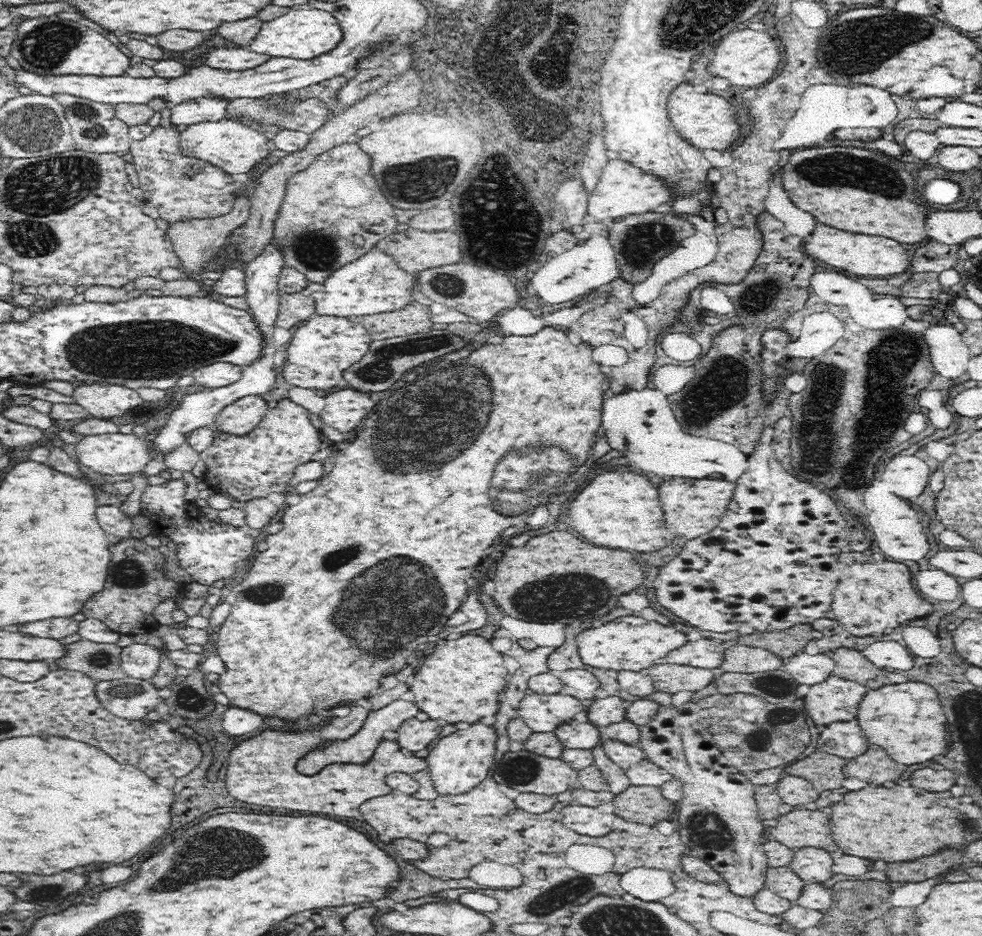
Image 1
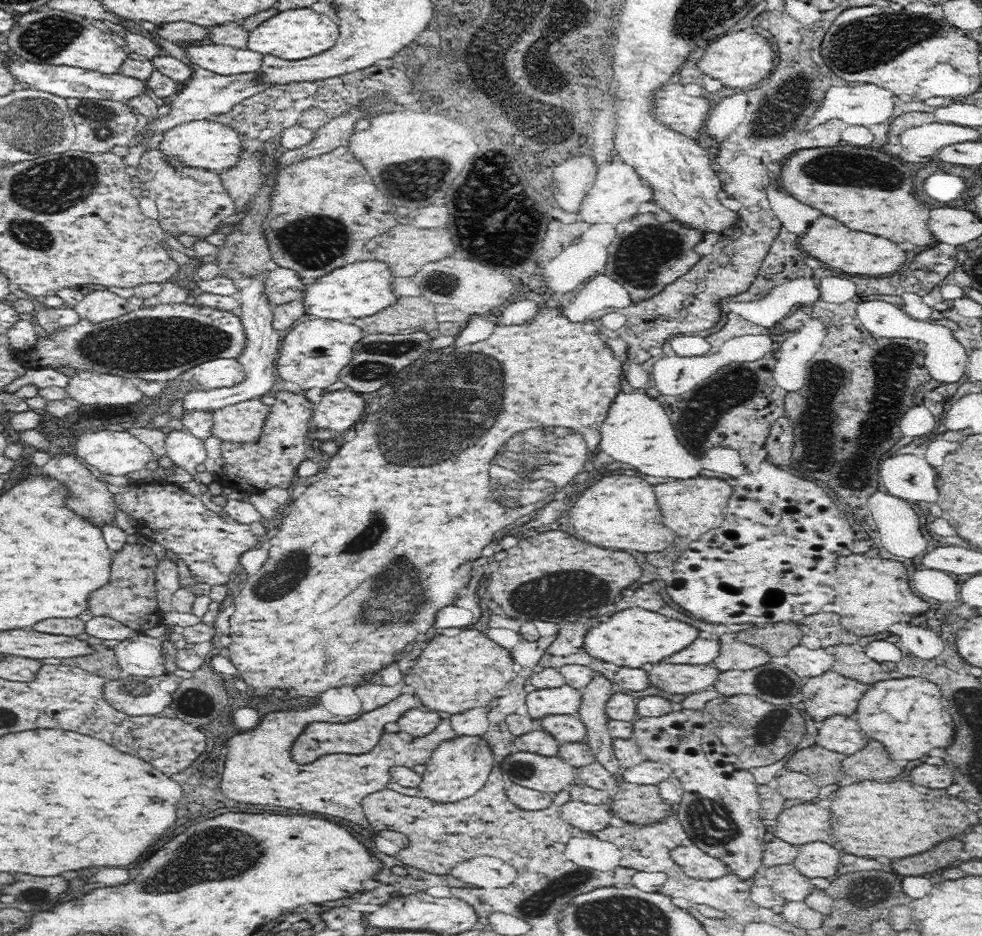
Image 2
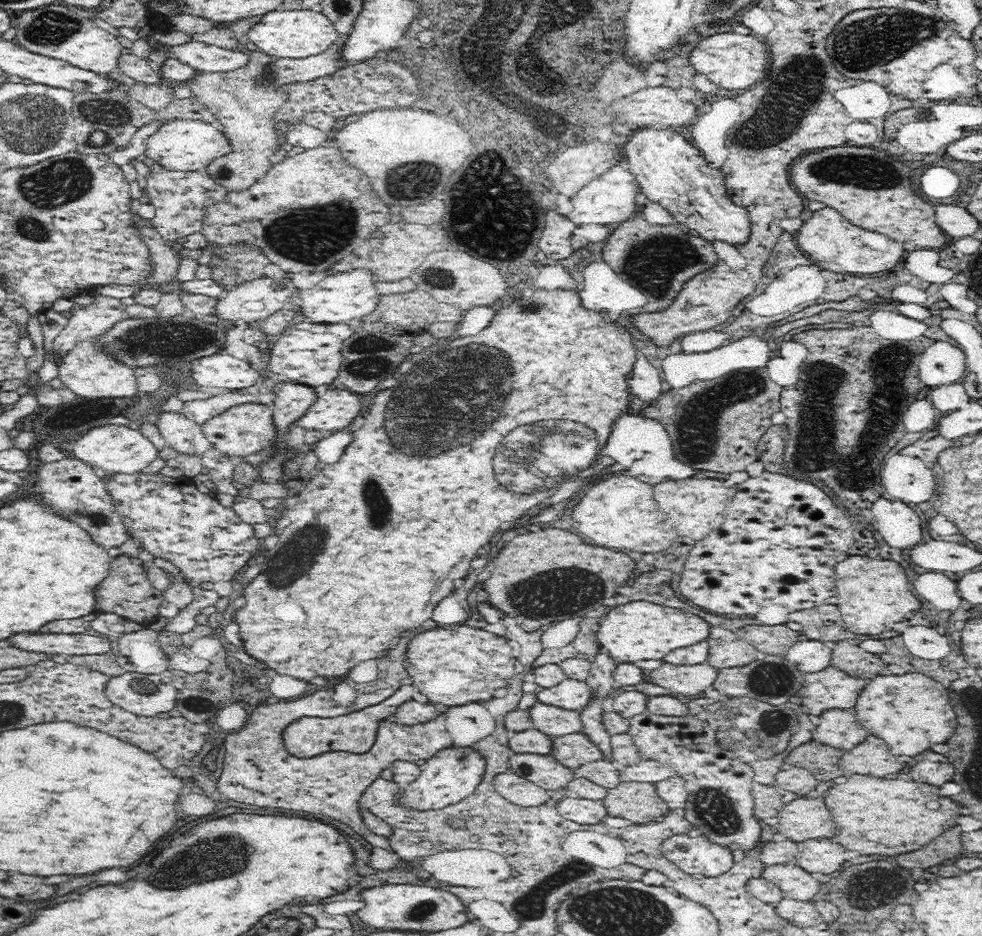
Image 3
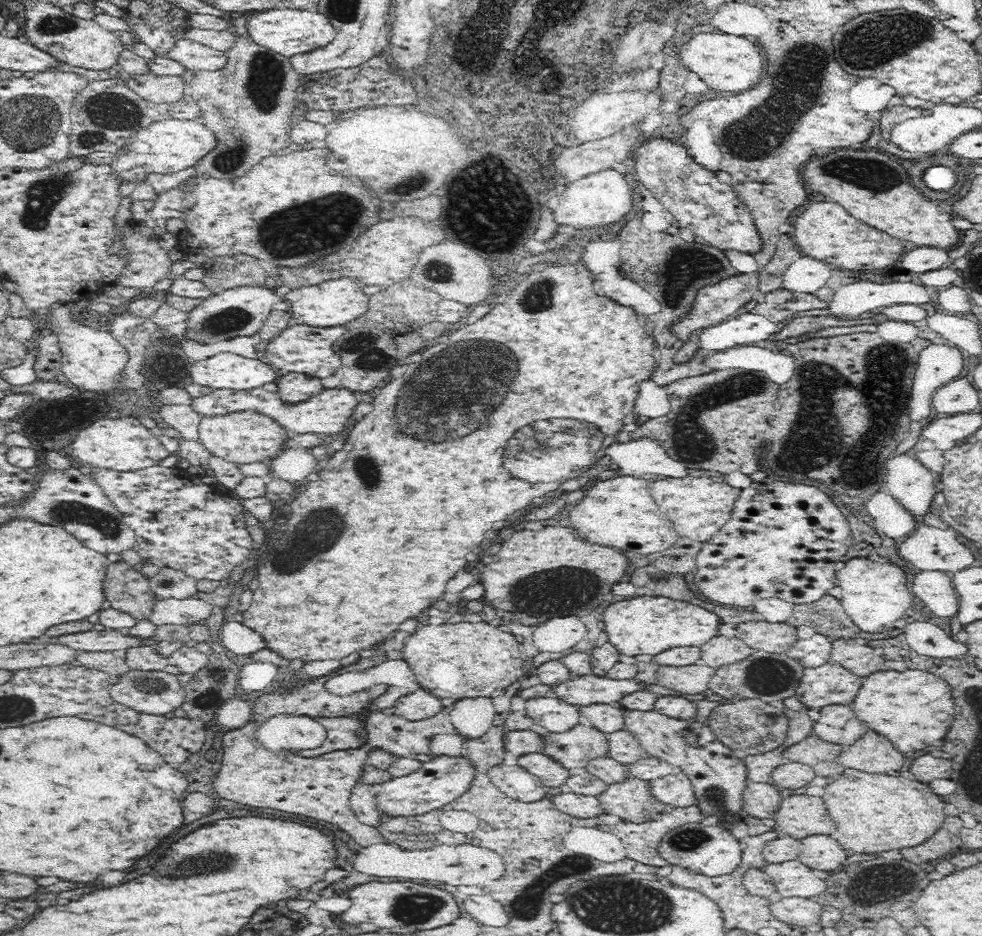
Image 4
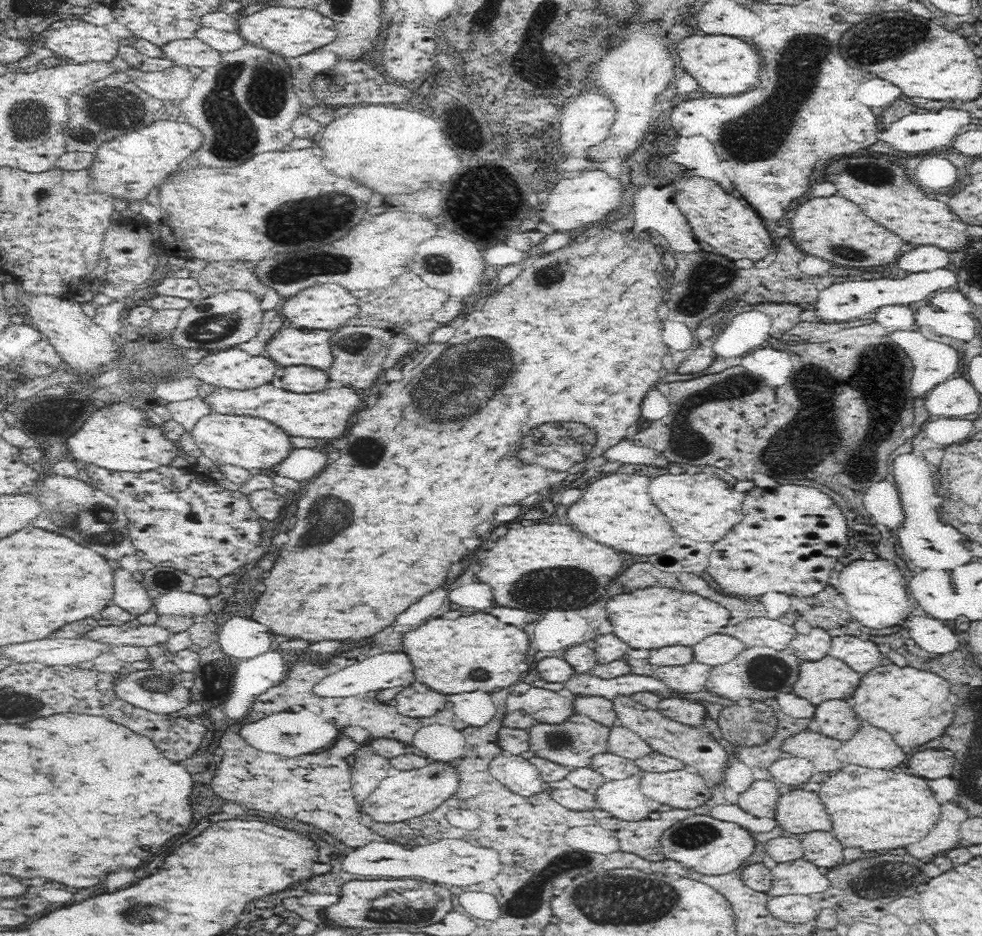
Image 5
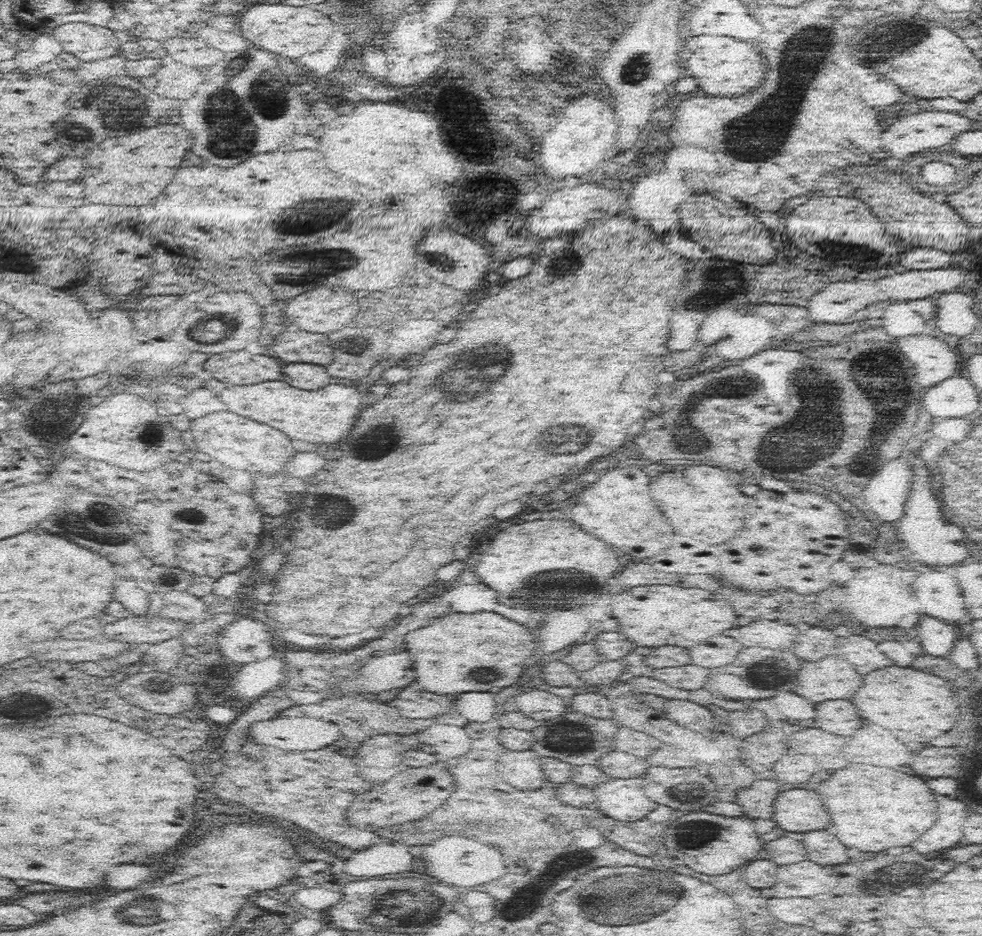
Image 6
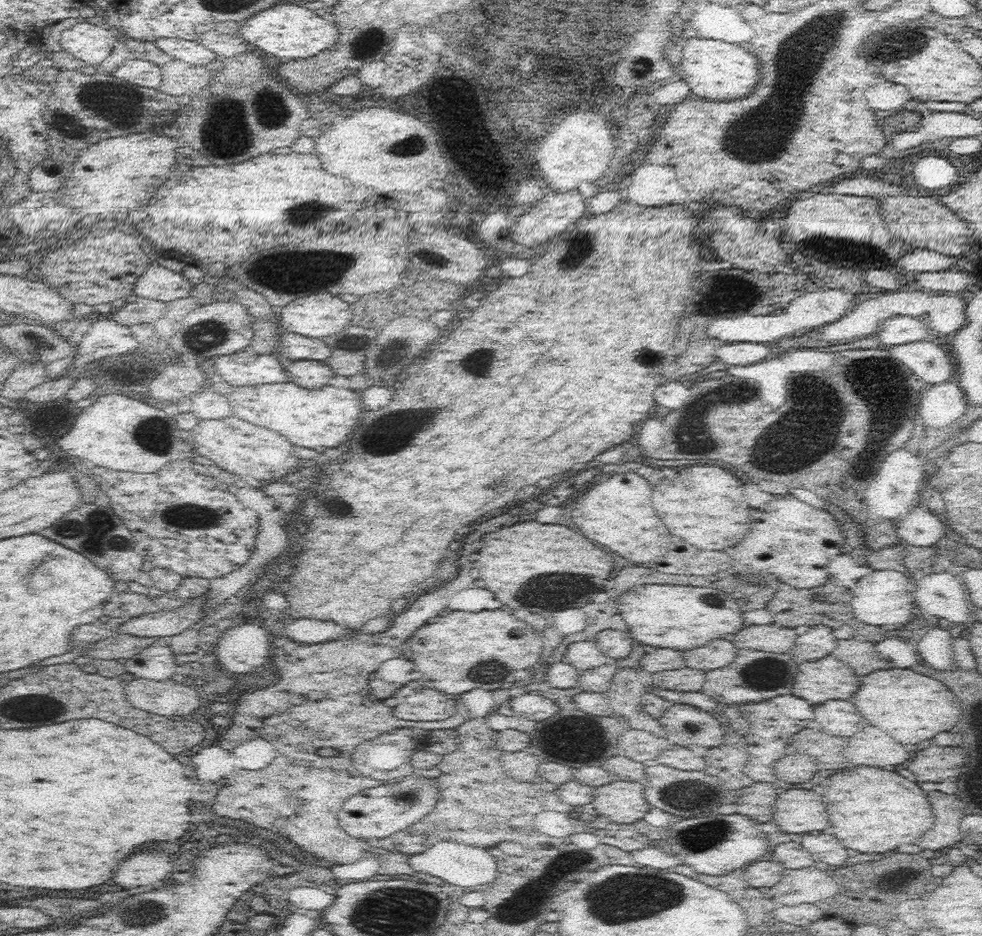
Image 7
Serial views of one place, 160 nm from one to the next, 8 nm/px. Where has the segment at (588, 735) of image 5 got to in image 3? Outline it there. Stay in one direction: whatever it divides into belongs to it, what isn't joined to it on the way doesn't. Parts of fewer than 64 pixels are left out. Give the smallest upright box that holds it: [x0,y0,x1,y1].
[551,732,607,769]

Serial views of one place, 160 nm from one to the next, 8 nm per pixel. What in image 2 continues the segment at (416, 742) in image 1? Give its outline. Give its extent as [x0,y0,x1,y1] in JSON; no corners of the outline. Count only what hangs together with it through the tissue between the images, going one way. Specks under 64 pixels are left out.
[385,707,442,738]

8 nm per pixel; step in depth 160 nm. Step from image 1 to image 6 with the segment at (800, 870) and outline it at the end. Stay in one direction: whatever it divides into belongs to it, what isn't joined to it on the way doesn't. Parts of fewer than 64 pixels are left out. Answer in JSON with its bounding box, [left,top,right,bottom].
[799,830,846,868]

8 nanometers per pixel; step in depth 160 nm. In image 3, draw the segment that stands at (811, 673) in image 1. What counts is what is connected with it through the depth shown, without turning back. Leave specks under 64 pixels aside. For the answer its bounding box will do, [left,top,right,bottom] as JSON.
[785,638,832,673]

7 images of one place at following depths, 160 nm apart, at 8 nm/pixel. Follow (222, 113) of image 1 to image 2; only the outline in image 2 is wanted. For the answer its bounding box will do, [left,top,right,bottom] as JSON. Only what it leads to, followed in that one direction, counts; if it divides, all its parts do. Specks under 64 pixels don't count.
[128,67,282,147]

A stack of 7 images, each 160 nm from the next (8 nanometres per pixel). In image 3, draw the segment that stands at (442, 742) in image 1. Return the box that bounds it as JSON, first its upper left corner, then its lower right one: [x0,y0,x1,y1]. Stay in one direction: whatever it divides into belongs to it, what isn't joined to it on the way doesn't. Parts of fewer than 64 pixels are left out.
[395,747,485,812]

